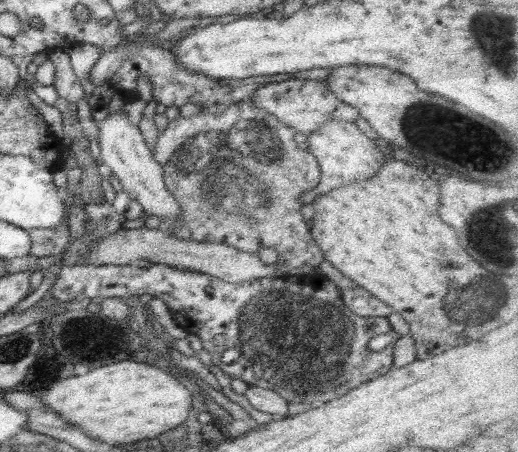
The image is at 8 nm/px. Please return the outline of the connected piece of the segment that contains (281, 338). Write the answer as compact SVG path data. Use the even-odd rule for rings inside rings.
M151 263L149 268L139 268L137 264L135 265L103 265L103 266L83 266L83 265L63 265L59 268L57 272L57 280L51 286L49 290L50 294L57 300L64 302L73 302L81 298L95 298L95 296L101 296L101 298L113 298L125 296L131 299L137 300L142 294L151 294L152 298L158 298L162 300L165 304L168 304L168 309L173 315L173 320L186 330L190 334L196 334L201 339L203 348L209 351L212 356L212 364L218 366L225 375L238 378L247 384L261 387L264 389L269 389L280 394L289 403L297 402L299 404L305 403L307 406L319 406L323 403L333 400L333 398L339 398L343 394L347 394L349 390L353 390L356 386L367 382L368 380L373 380L378 376L383 376L388 373L392 368L394 368L393 358L385 358L385 350L374 352L368 349L368 344L371 338L375 334L385 334L385 323L386 318L381 318L377 324L375 330L366 327L367 317L359 316L355 314L345 303L342 301L341 293L338 291L337 285L326 277L322 276L320 273L315 275L301 275L301 276L283 276L283 277L268 277L263 279L254 279L245 283L233 284L225 280L220 280L209 276L207 274L197 274L197 272L185 272L185 270L177 270L177 268L171 268L171 266L165 266L165 264L155 264ZM216 334L225 334L227 341L222 345L214 345L212 343L212 338Z

